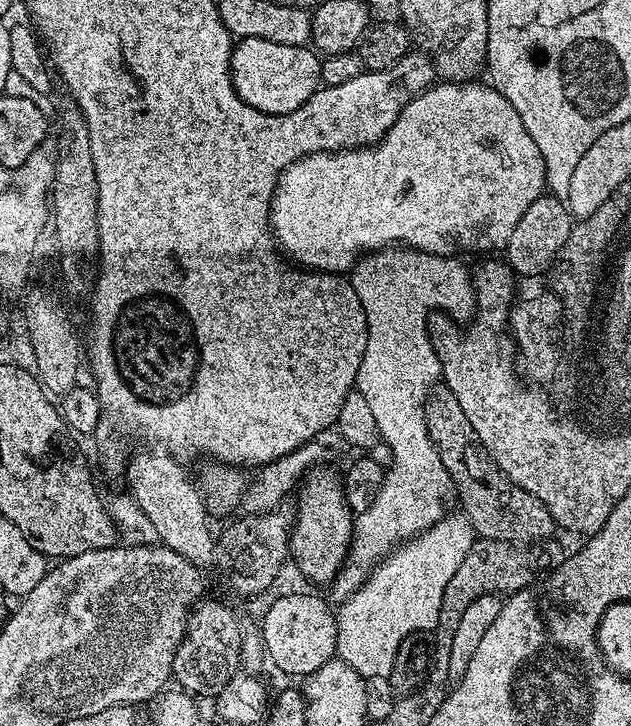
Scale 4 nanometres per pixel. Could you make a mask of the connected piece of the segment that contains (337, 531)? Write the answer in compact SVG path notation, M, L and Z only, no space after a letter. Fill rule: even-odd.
M316 466L305 473L294 507L289 553L297 568L312 582L331 583L347 559L352 541L354 513L345 500L341 479L327 467Z

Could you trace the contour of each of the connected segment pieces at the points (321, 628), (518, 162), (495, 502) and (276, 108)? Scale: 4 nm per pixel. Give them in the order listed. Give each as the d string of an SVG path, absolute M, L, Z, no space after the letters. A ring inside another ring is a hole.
M288 592L278 597L268 608L262 626L267 659L282 672L306 678L335 657L337 624L335 611L316 594Z
M447 82L433 83L432 87L425 88L419 96L415 96L411 102L407 104L402 110L402 114L398 114L398 118L394 122L394 126L390 126L390 130L384 137L381 138L380 143L372 146L365 146L362 148L349 148L342 152L315 152L309 156L303 156L301 160L295 160L291 166L284 169L280 174L280 179L276 182L276 192L272 195L272 210L270 219L272 221L272 234L276 237L276 243L283 255L290 258L291 263L299 266L304 270L311 270L314 272L334 272L337 274L347 273L349 270L355 268L358 257L363 252L373 251L375 248L387 247L392 244L407 244L409 247L416 248L417 251L431 252L433 256L451 256L455 257L457 254L464 254L460 252L484 252L480 254L488 254L491 248L500 248L500 250L507 249L510 242L510 234L514 230L514 226L518 226L518 218L522 218L522 214L526 214L526 206L530 206L530 202L534 202L539 196L545 195L546 181L544 178L544 159L538 150L538 146L534 146L534 138L530 138L530 134L526 134L526 130L522 126L522 118L518 118L518 110L514 110L514 106L510 106L510 102L506 102L506 98L495 88L489 86L487 83L469 82L467 84L449 84Z
M437 386L428 393L424 417L430 442L434 442L442 458L442 466L446 466L446 470L452 475L452 487L455 495L460 495L463 515L471 522L473 533L477 537L527 546L553 535L550 510L546 510L546 506L542 506L542 502L538 502L534 494L510 482L510 478L506 478L502 469L488 457L488 451L481 446L478 434L474 434L474 426L470 426L466 414L462 414L458 398L454 398L447 386Z
M240 38L233 43L228 65L232 67L232 85L242 102L259 112L290 116L320 91L320 61L311 47L302 44L282 46L282 42L266 42L266 38Z

